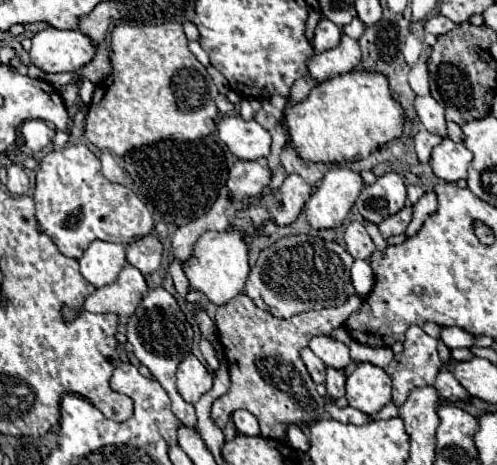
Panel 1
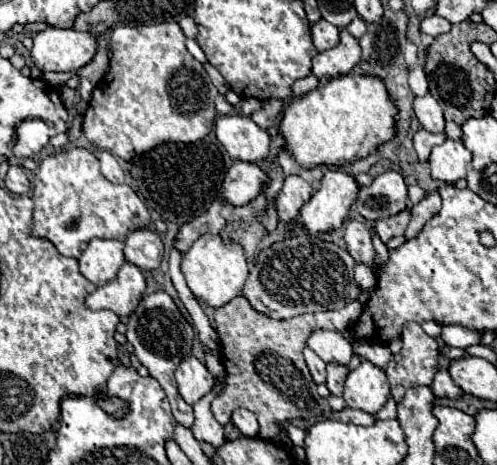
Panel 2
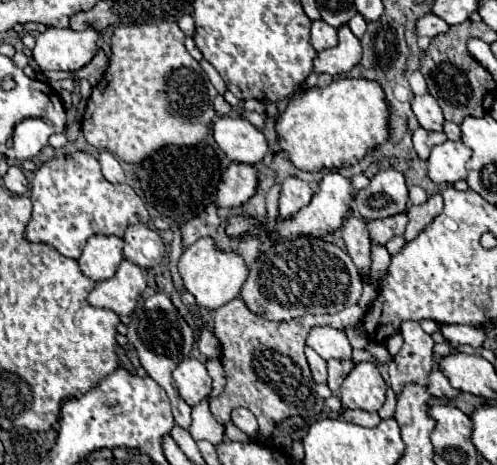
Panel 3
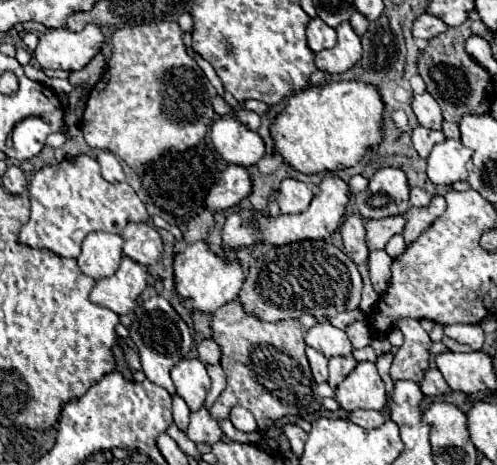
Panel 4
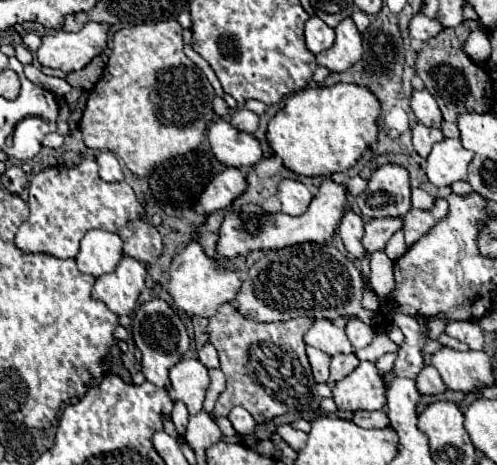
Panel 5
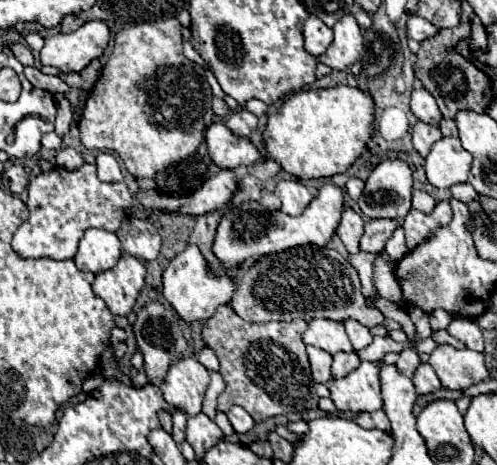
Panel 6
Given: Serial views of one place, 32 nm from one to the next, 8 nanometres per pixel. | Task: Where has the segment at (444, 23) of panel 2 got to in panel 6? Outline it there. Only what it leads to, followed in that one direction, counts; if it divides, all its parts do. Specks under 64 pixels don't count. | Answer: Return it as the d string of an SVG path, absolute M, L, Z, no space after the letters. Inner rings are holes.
M410 16L410 20L408 20L408 38L412 38L412 40L418 40L418 42L422 42L422 40L426 40L426 38L430 38L430 36L436 36L438 34L438 26L434 26L432 22L428 22L426 18L422 18L422 16Z

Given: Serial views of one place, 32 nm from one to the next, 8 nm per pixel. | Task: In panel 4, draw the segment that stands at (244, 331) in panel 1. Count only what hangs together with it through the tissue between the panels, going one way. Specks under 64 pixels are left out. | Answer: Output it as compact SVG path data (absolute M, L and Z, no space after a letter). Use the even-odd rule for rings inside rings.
M232 300L218 308L212 318L212 338L218 342L222 350L220 364L226 372L228 386L212 404L210 414L216 420L226 420L230 410L240 404L248 408L260 428L270 428L276 420L292 414L292 416L312 416L322 410L322 398L316 392L316 382L312 378L306 354L304 354L304 336L318 322L330 322L336 328L346 328L356 320L364 320L364 312L360 308L344 310L334 318L314 318L300 316L296 320L284 322L262 322L256 316L248 314L238 300Z

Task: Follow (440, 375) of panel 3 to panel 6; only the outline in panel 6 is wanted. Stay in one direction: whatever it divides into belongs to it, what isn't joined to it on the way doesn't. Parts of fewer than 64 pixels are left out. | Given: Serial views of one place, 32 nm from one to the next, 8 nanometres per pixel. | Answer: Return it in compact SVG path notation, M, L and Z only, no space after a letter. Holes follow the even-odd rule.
M422 362L420 368L416 370L414 386L416 386L416 392L418 392L418 394L430 394L430 392L436 392L436 390L442 388L440 378L436 376L434 368L432 368L428 362Z

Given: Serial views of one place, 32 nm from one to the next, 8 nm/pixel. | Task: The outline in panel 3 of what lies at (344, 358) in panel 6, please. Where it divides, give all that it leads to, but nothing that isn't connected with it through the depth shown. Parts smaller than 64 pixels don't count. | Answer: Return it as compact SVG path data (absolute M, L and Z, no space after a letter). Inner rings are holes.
M330 360L328 362L328 388L338 394L344 378L348 376L348 372L352 370L352 362L346 360L346 362L340 362L340 360Z

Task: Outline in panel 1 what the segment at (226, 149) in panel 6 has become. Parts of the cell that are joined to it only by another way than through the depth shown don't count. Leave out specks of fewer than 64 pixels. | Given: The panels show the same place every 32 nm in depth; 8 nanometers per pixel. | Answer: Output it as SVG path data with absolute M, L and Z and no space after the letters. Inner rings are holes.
M226 116L218 122L218 134L240 160L264 160L270 154L270 132L256 120Z

